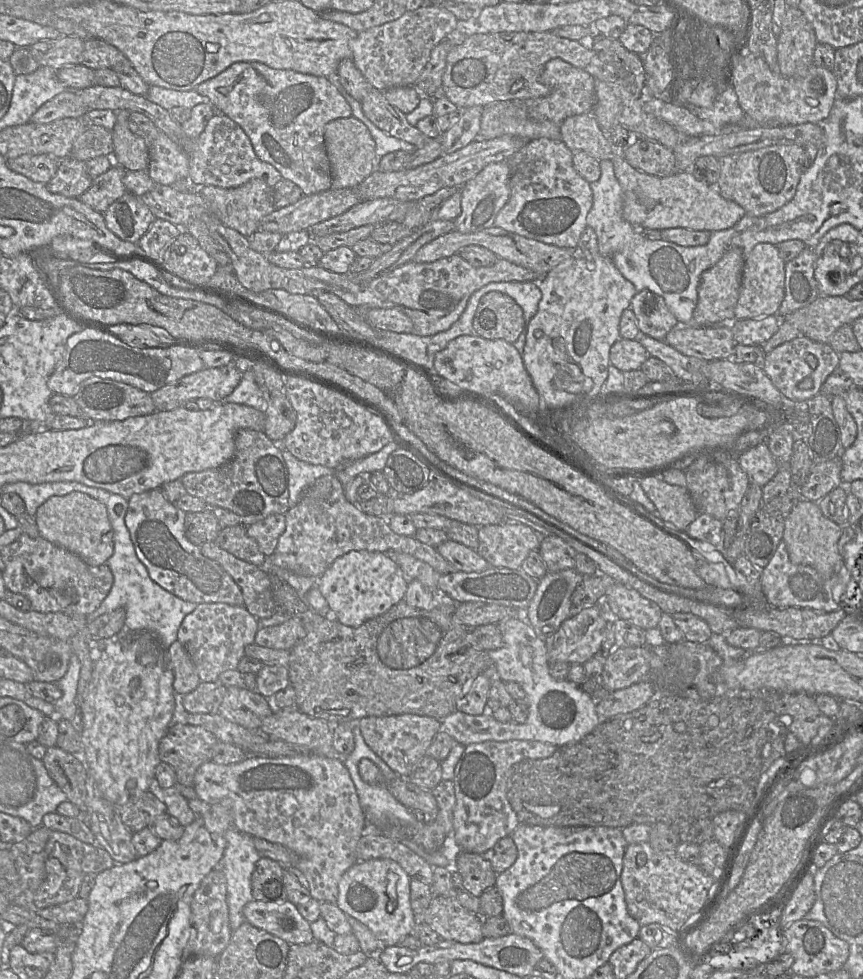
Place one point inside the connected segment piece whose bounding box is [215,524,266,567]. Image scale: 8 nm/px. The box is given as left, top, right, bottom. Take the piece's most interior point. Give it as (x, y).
(234, 539)

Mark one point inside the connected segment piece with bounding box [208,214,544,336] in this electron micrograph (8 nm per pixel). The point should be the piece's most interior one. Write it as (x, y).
(434, 295)

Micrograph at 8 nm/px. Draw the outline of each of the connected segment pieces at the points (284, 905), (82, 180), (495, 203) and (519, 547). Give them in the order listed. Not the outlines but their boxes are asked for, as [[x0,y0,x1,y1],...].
[[243,899,314,945],[46,156,93,198],[454,160,510,233],[477,522,542,569]]

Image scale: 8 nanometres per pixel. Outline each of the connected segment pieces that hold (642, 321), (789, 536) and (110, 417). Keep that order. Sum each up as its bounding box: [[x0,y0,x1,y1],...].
[[631,290,679,341],[783,499,843,580],[74,377,156,422]]

